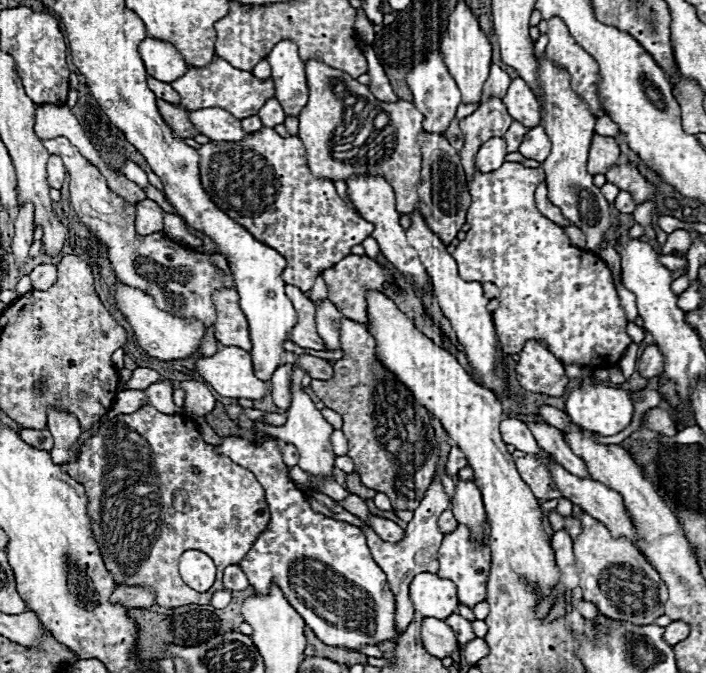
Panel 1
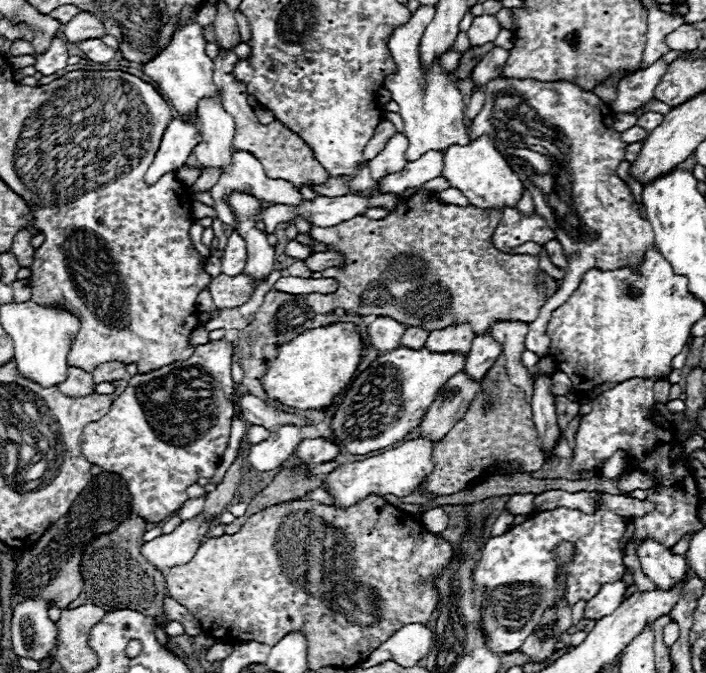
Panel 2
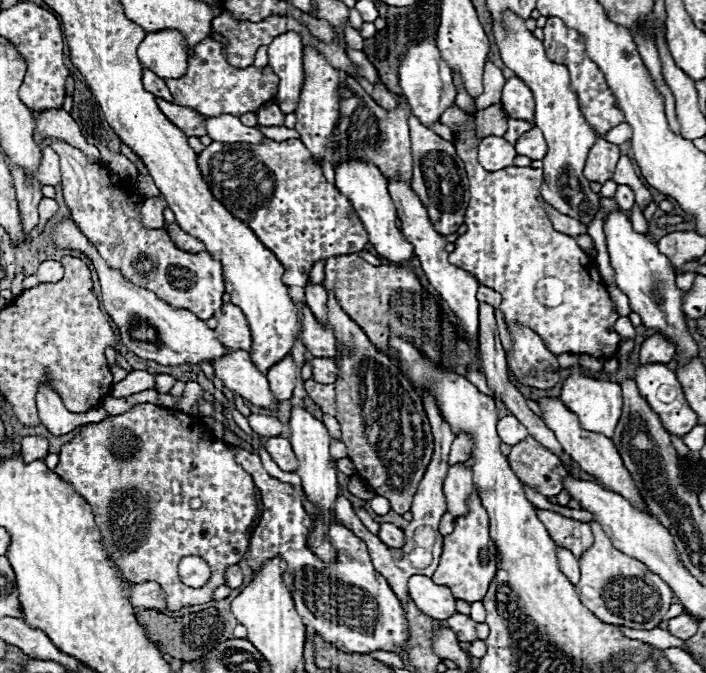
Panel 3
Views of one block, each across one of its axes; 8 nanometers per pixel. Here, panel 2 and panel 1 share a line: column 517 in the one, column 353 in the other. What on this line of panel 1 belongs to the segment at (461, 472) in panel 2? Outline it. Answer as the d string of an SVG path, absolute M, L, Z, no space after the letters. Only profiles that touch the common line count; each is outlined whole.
M348 318L340 320L340 350L344 352L344 356L334 362L334 378L312 380L310 388L324 402L326 408L332 408L344 418L342 432L348 438L348 456L354 460L354 470L360 476L362 484L376 492L384 492L390 498L394 510L414 510L420 504L420 498L428 490L430 482L434 480L434 470L438 462L438 442L430 424L432 414L422 404L418 404L414 394L378 360L376 340L364 324L352 322Z

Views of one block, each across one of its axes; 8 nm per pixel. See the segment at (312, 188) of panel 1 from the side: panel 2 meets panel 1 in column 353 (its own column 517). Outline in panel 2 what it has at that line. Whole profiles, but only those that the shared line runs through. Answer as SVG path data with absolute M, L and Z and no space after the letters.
M504 208L502 220L500 220L498 228L494 230L492 244L500 252L510 254L514 248L518 248L526 242L534 242L534 244L542 246L554 238L556 236L554 236L552 228L548 228L546 220L540 214L534 212L530 216L524 216L518 212L518 208Z

